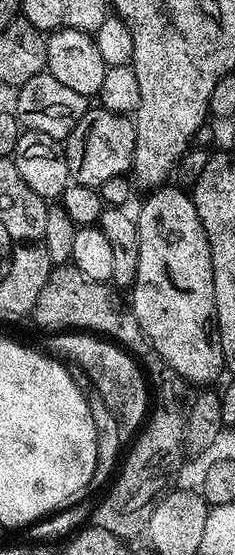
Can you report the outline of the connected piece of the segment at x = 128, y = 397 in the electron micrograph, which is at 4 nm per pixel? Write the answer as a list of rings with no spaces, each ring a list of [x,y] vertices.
[[[68,334],[60,344],[59,355],[69,356],[88,375],[91,387],[114,414],[121,441],[128,442],[140,431],[150,411],[150,385],[141,365],[119,344],[96,334]]]

